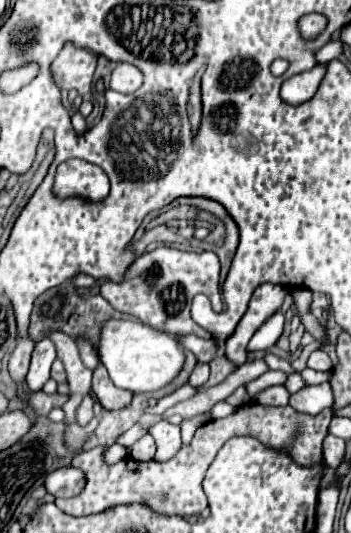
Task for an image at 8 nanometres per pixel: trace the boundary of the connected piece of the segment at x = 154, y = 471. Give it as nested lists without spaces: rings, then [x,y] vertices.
[[[250,401],[238,407],[230,417],[210,421],[202,425],[194,439],[170,459],[170,461],[136,461],[132,457],[124,457],[114,465],[104,461],[106,445],[98,445],[88,451],[76,453],[72,459],[72,466],[80,468],[86,477],[86,485],[80,495],[70,499],[56,499],[56,505],[70,515],[92,515],[102,513],[110,507],[118,507],[124,503],[146,503],[158,513],[168,515],[198,515],[208,507],[206,495],[202,491],[202,479],[216,457],[218,449],[236,435],[250,435],[260,439],[264,445],[274,449],[290,451],[292,459],[304,467],[310,467],[322,461],[322,441],[328,435],[328,425],[332,419],[332,409],[326,409],[318,415],[302,415],[294,411],[290,405],[286,407],[264,407],[256,401]]]

